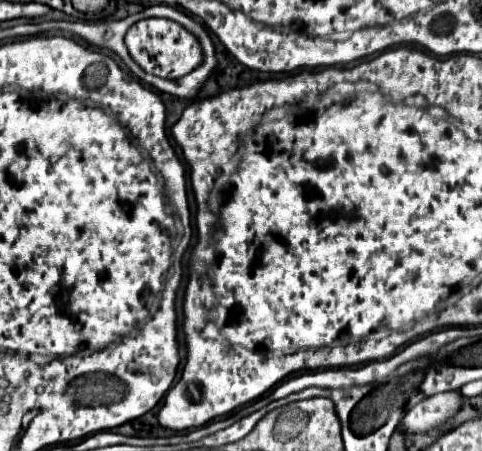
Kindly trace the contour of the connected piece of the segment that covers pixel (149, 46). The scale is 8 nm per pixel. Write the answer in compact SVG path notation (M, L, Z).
M145 19L135 23L125 37L131 57L147 71L165 79L179 79L203 63L201 43L183 25L167 19Z

